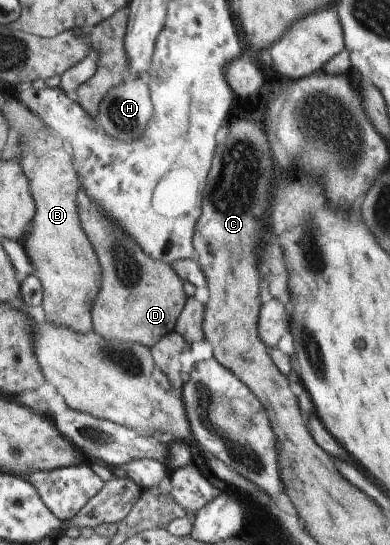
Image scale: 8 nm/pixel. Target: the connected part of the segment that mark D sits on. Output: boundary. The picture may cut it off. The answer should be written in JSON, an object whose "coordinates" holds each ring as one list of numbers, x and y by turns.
{"coordinates":[[79,189,78,214,80,214,82,228,92,244,92,248,98,256,100,268,102,268,100,290,92,302,93,330,104,340,122,340,122,342,134,342,134,344,152,348,164,336,175,331,178,316,188,300,184,290,184,281,172,270,171,265,146,256,142,252,142,248,132,240,132,236,128,232,124,232,120,224,116,224,114,220,108,220,106,214,102,212,102,208,94,200,90,200,82,189]]}

